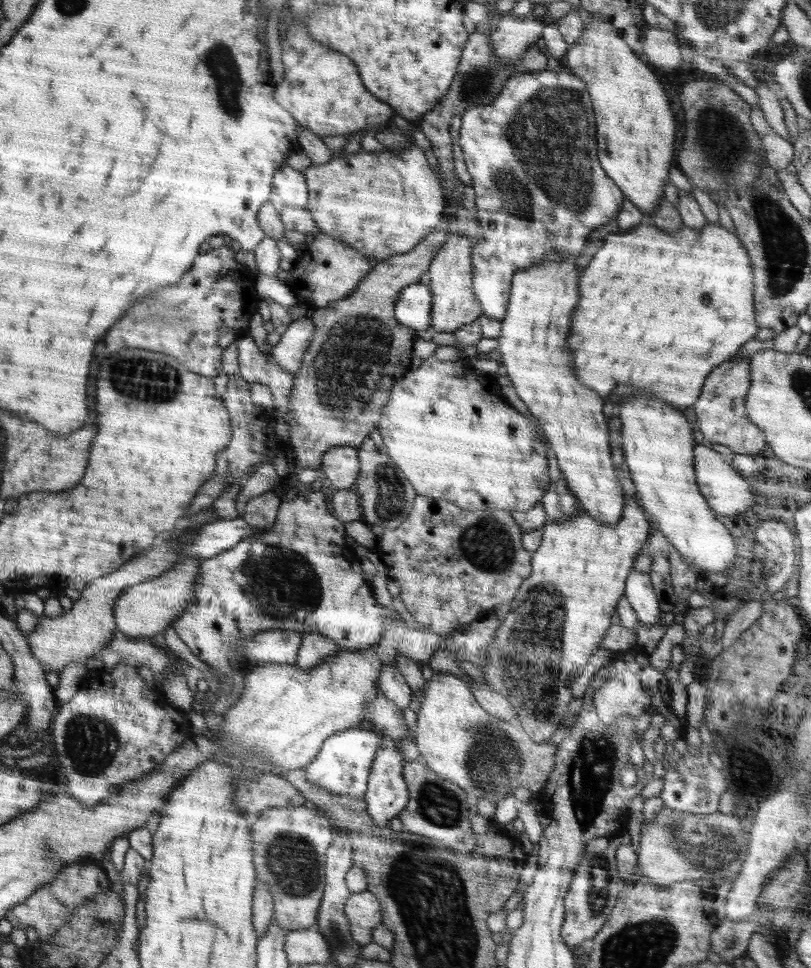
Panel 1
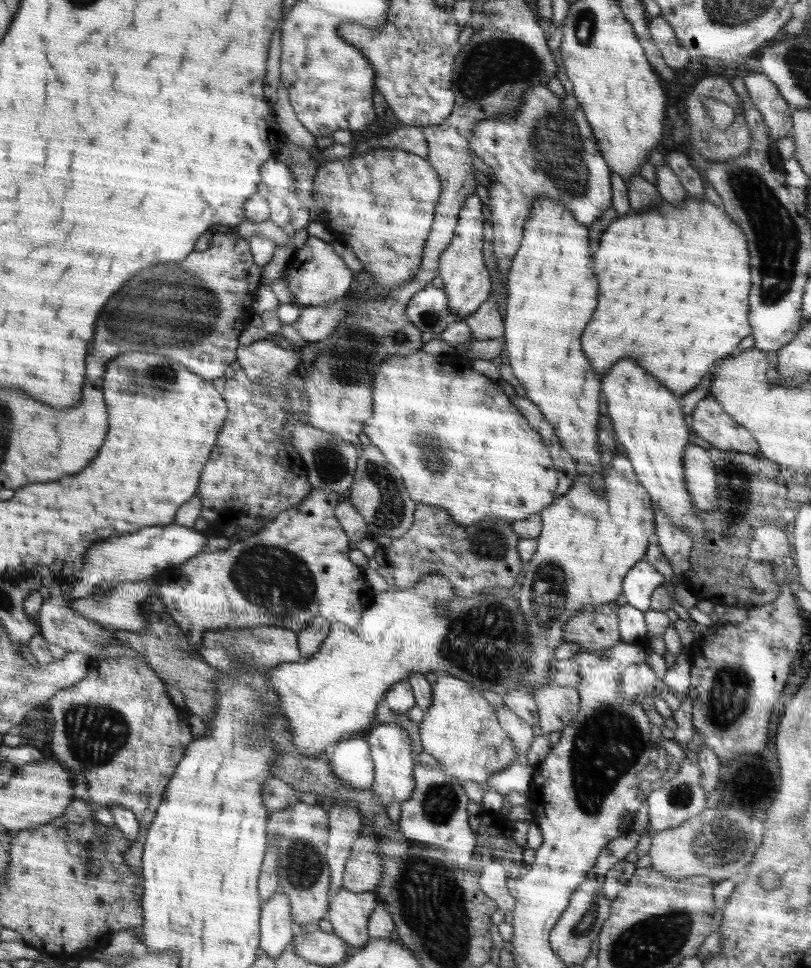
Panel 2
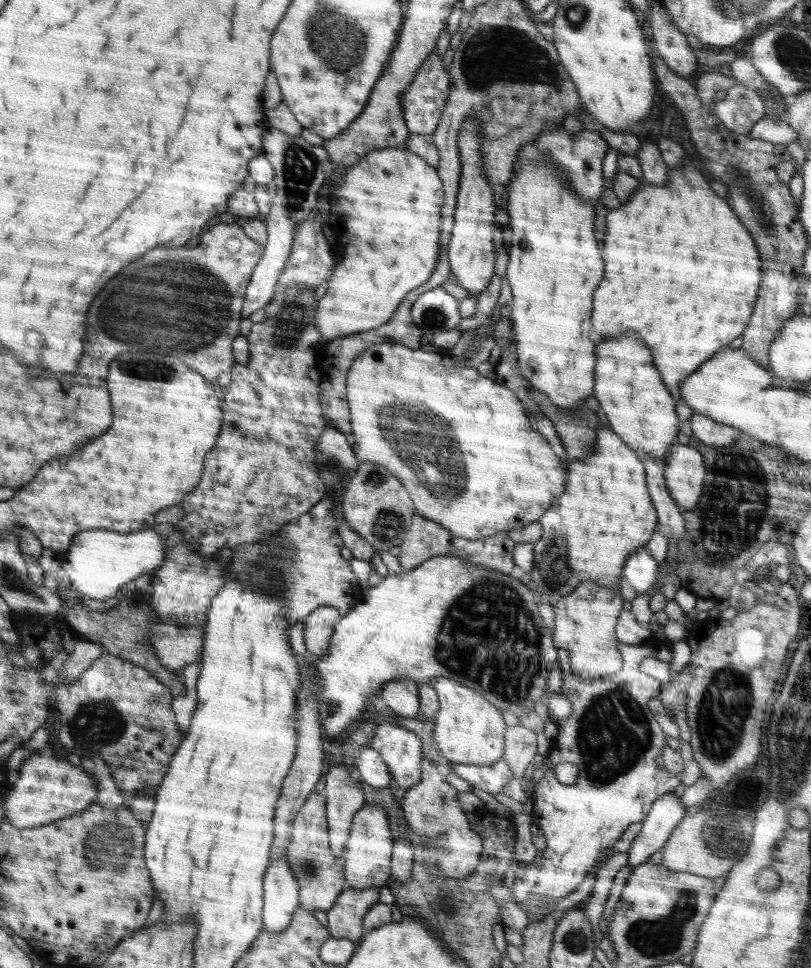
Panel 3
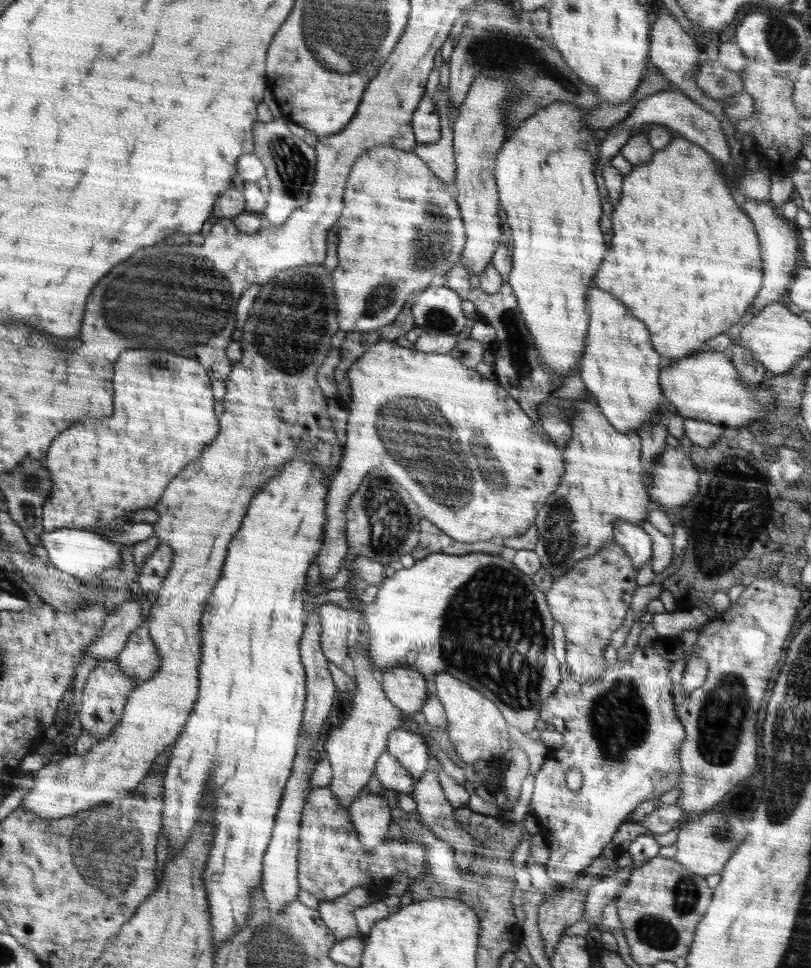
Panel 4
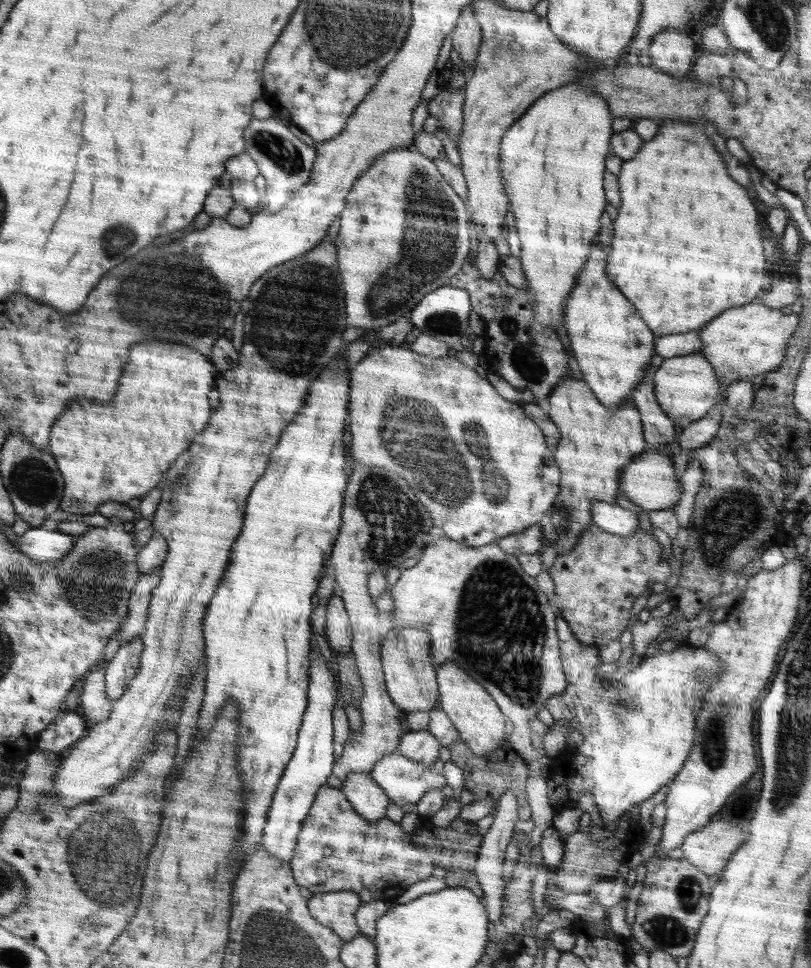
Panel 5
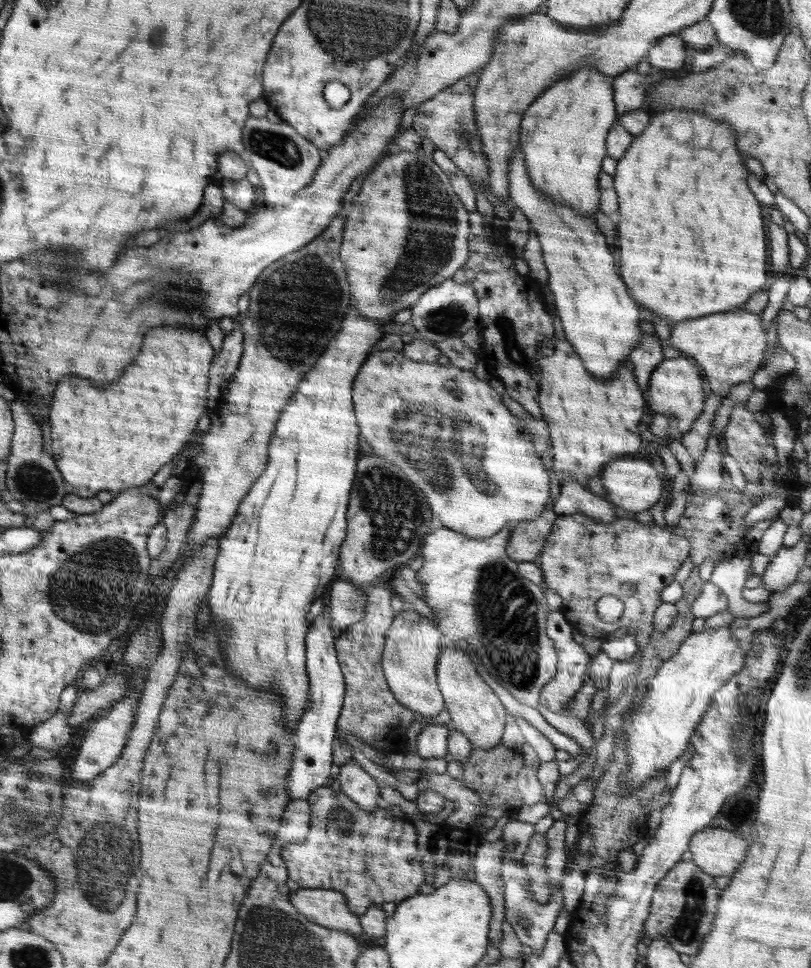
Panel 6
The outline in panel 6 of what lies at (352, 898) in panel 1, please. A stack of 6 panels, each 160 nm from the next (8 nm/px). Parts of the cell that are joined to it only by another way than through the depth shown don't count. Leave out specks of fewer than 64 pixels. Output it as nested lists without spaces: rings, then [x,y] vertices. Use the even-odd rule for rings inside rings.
[[[298,889],[289,894],[289,902],[309,921],[323,927],[346,931],[351,935],[363,932],[359,917],[348,910],[345,896],[328,889]]]

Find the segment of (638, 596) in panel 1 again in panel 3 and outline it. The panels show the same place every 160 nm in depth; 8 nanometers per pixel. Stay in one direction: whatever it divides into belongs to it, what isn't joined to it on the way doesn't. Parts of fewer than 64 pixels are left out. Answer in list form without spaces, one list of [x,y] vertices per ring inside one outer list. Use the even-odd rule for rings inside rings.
[[[644,546],[628,556],[622,576],[625,584],[633,586],[638,595],[643,595],[655,585],[658,571],[658,563],[647,551],[647,546]]]

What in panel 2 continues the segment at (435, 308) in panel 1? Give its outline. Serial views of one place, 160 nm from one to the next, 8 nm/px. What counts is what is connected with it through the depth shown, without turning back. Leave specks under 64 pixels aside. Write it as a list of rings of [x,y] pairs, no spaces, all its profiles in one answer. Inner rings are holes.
[[[474,193],[466,197],[458,215],[455,236],[438,259],[438,277],[443,282],[442,290],[448,300],[448,309],[452,316],[457,314],[461,320],[476,312],[492,293],[491,277],[482,258],[482,243],[485,241],[482,232],[486,220],[484,210],[478,195]]]

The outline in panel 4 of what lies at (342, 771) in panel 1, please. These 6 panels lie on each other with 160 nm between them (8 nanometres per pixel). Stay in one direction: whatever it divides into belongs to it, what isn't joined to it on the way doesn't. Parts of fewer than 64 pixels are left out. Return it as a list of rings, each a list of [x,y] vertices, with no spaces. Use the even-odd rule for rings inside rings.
[[[384,752],[376,762],[374,775],[383,788],[396,790],[398,793],[412,793],[415,780],[396,762],[396,758]]]

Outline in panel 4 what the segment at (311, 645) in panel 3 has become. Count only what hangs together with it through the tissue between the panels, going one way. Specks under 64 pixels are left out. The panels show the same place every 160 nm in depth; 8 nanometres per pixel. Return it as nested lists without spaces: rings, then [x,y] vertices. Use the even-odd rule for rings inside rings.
[[[336,603],[319,606],[321,618],[321,647],[330,663],[343,669],[344,658],[349,656],[353,619],[349,611]]]

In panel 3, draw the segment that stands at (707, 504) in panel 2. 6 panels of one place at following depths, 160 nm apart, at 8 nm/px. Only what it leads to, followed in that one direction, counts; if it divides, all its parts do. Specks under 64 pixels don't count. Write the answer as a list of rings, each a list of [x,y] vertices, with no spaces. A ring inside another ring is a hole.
[[[674,443],[663,470],[670,496],[682,511],[692,510],[702,494],[705,481],[703,456],[690,445]]]

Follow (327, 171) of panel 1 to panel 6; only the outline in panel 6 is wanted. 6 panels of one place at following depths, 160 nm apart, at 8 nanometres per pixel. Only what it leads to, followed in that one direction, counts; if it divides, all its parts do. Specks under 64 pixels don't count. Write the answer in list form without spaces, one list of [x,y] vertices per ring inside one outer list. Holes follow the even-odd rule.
[[[422,149],[418,152],[392,151],[364,179],[346,220],[340,252],[340,260],[344,262],[350,280],[351,306],[356,307],[362,316],[380,320],[410,309],[424,292],[452,279],[468,260],[469,212],[453,191],[449,179],[449,175]]]

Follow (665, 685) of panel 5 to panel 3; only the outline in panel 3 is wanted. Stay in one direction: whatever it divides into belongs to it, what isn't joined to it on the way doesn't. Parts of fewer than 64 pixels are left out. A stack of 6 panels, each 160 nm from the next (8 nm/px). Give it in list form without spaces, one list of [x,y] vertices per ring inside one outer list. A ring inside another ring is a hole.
[[[619,642],[617,647],[622,657],[622,668],[614,674],[594,680],[578,678],[569,667],[567,650],[557,648],[557,661],[562,676],[561,693],[571,702],[571,715],[557,726],[558,736],[548,755],[550,768],[546,767],[544,778],[533,787],[532,793],[532,818],[546,837],[547,846],[540,856],[536,856],[540,858],[538,862],[534,860],[532,864],[521,867],[519,872],[509,877],[513,900],[518,904],[528,897],[542,898],[544,902],[552,904],[550,907],[544,905],[540,913],[528,913],[532,923],[554,911],[553,906],[557,900],[575,892],[587,873],[596,865],[598,857],[613,846],[631,824],[642,822],[657,798],[674,792],[682,784],[680,776],[669,774],[664,767],[656,764],[656,758],[662,755],[668,736],[660,729],[646,704],[651,698],[659,696],[663,683],[639,669],[640,663],[646,657],[670,662],[672,652],[660,645],[642,646]],[[566,762],[576,764],[579,769],[577,782],[572,786],[560,784],[552,770],[556,764]]]

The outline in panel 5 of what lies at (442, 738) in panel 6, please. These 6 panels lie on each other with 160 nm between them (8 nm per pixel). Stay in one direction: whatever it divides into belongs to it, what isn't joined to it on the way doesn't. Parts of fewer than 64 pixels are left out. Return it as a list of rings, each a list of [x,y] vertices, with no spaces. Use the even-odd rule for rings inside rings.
[[[409,730],[401,736],[397,752],[410,761],[422,764],[424,768],[430,768],[439,760],[440,747],[430,731]]]

